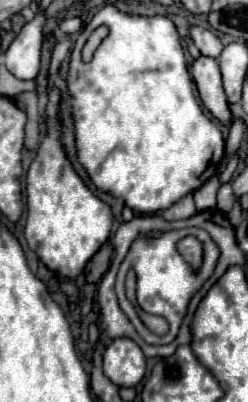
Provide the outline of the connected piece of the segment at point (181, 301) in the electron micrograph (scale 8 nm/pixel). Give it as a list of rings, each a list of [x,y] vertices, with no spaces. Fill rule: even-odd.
[[[194,228],[192,229],[180,229],[176,231],[170,231],[170,233],[164,233],[162,237],[158,239],[152,239],[152,241],[134,241],[130,253],[126,255],[126,259],[122,261],[116,277],[115,292],[118,298],[120,309],[128,315],[128,299],[124,295],[124,277],[130,269],[134,270],[136,277],[138,277],[138,305],[146,311],[146,313],[154,313],[154,315],[162,315],[168,323],[170,323],[170,331],[164,335],[164,337],[158,337],[154,333],[150,333],[144,323],[138,319],[138,317],[128,317],[132,321],[132,325],[136,327],[138,335],[146,341],[146,343],[152,343],[152,345],[164,345],[164,343],[170,343],[176,335],[178,335],[178,329],[182,325],[182,319],[188,311],[188,303],[190,299],[194,297],[194,293],[200,291],[200,287],[206,283],[206,279],[210,279],[210,275],[214,273],[216,269],[216,263],[218,263],[218,245],[210,239],[210,235],[203,229]],[[188,235],[194,235],[198,237],[200,242],[204,246],[206,255],[204,255],[204,265],[198,273],[194,273],[190,269],[190,265],[180,257],[178,249],[176,249],[176,243]]]

